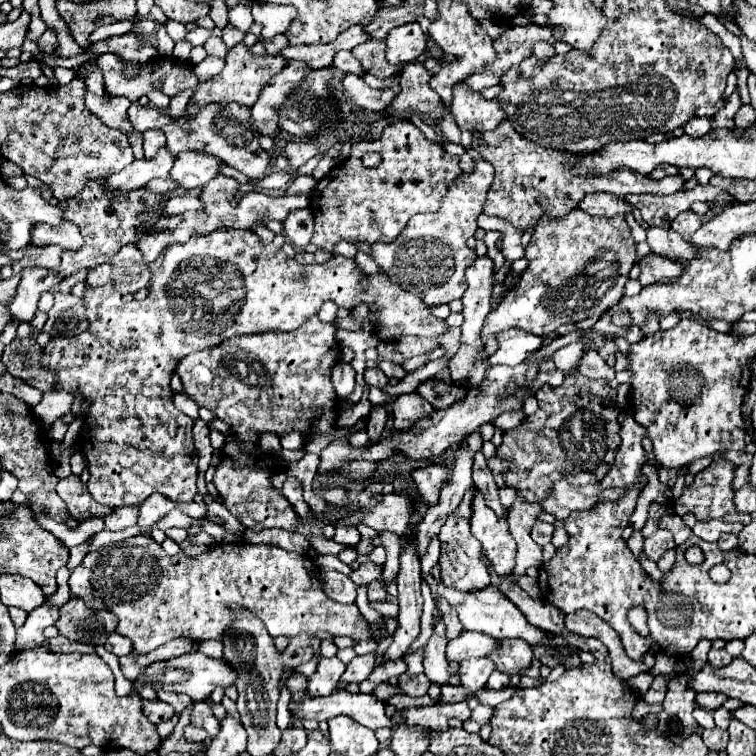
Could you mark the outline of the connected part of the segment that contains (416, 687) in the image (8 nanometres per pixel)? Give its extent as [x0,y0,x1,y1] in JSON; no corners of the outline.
[400,674,430,696]

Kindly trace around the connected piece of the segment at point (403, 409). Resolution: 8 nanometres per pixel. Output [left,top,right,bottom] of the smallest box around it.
[392,392,434,430]

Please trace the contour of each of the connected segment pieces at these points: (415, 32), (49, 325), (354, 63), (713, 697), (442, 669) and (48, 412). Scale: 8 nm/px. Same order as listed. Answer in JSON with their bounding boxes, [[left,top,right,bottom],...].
[[386,22,426,64],[42,294,88,338],[334,50,364,74],[696,692,728,710],[424,622,450,686],[32,390,74,426]]

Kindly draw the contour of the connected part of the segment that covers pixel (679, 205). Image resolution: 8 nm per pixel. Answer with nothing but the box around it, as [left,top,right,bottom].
[630,186,734,228]

